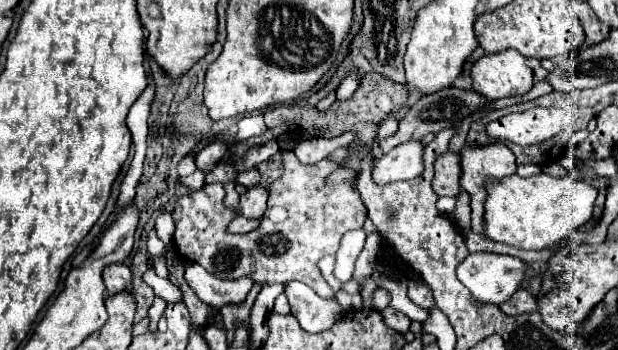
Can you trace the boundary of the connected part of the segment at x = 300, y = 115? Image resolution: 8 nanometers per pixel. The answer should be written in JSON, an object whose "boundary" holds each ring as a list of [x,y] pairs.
{"boundary":[[[367,74],[361,82],[359,82],[359,88],[355,90],[355,94],[343,102],[343,104],[333,104],[327,112],[319,114],[315,108],[311,106],[281,106],[281,108],[275,108],[275,110],[267,110],[265,112],[265,124],[269,128],[273,126],[279,126],[281,122],[297,122],[299,128],[327,128],[327,136],[325,138],[333,138],[337,134],[343,134],[347,130],[353,130],[357,132],[359,140],[365,144],[361,148],[353,148],[353,154],[357,158],[363,158],[365,152],[369,152],[369,144],[375,140],[377,136],[377,128],[379,128],[379,122],[387,116],[393,116],[401,110],[401,104],[405,102],[407,98],[407,86],[401,86],[401,84],[395,84],[379,74]]]}

